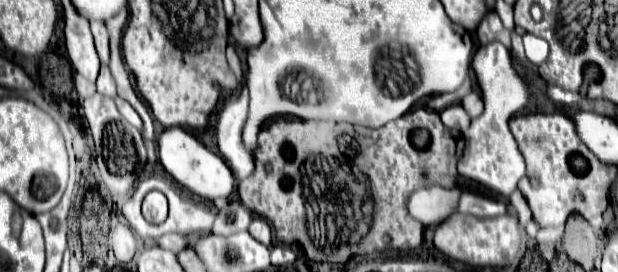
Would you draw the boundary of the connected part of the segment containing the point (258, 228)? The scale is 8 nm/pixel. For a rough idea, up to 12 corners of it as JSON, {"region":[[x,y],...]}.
{"region":[[253,217],[249,233],[271,245],[271,227],[263,217]]}

